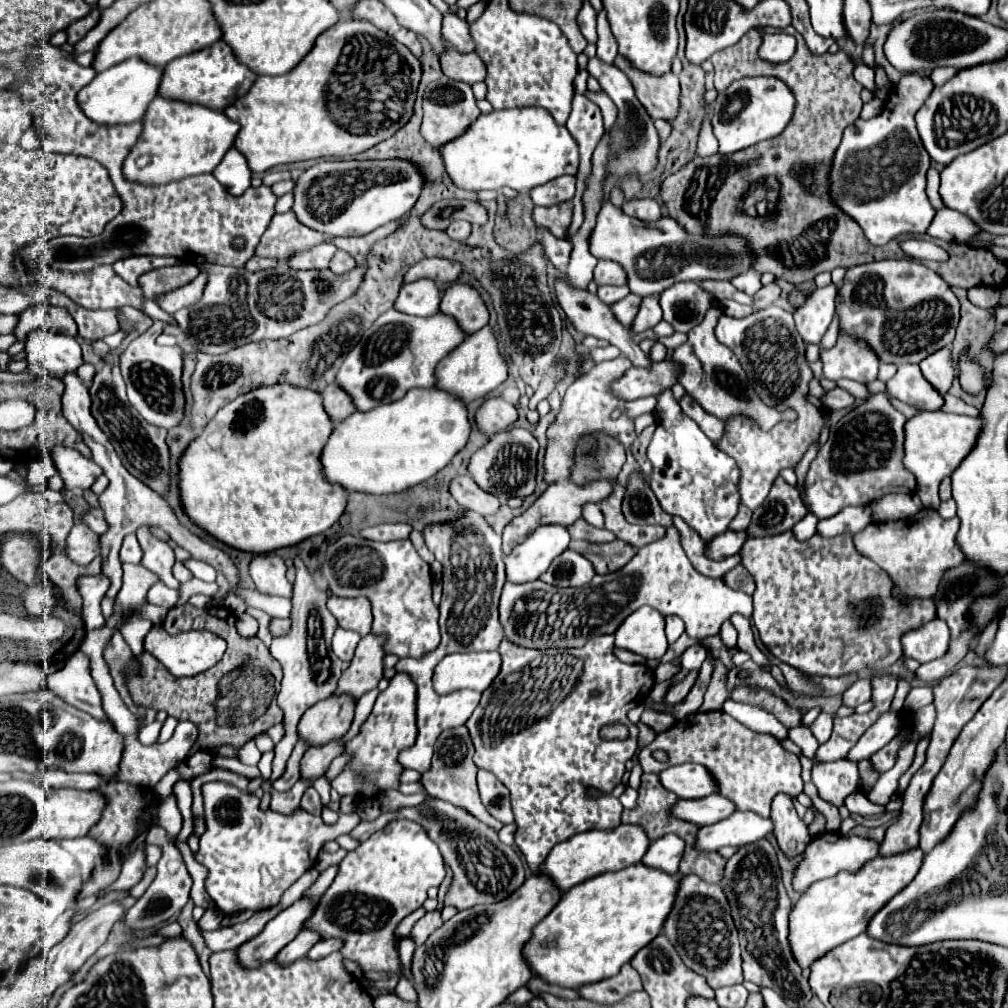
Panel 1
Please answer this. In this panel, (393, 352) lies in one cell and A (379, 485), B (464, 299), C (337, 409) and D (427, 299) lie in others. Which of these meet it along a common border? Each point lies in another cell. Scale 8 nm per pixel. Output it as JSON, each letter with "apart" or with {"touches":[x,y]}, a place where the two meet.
{"A":{"touches":[397,399]},"B":{"touches":[455,320]},"C":{"touches":[347,393]},"D":{"touches":[414,315]}}

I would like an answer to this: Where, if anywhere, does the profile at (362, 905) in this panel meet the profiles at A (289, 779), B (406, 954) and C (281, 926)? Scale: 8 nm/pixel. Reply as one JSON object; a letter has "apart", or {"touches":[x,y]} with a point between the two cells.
{"A":"apart","B":{"touches":[402,967]},"C":{"touches":[312,914]}}

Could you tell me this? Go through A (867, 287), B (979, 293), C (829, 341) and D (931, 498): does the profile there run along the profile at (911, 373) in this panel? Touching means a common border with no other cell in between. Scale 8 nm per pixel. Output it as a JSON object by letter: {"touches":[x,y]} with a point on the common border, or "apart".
{"A":{"touches":[908,362]},"B":"apart","C":"apart","D":{"touches":[928,410]}}

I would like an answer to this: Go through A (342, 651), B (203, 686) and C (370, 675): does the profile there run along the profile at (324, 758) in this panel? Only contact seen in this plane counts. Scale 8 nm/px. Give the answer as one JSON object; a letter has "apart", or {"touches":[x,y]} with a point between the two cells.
{"A":"apart","B":"apart","C":"apart"}

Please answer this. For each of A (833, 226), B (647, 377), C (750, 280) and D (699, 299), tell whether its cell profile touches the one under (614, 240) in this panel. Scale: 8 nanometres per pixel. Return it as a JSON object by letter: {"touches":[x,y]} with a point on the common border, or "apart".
{"A":{"touches":[714,234]},"B":"apart","C":{"touches":[740,273]},"D":{"touches":[678,282]}}

